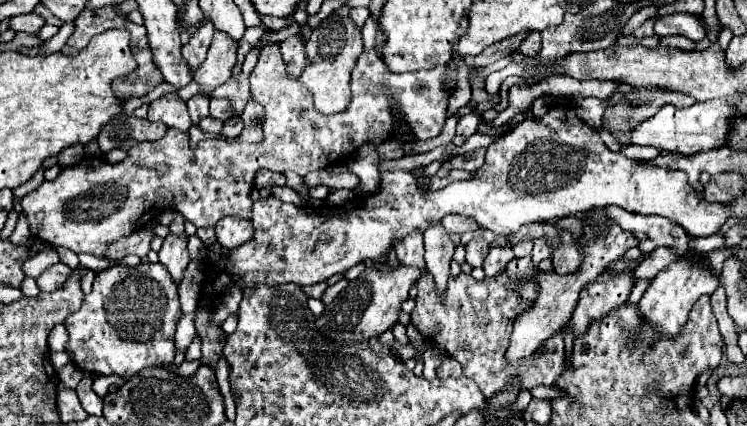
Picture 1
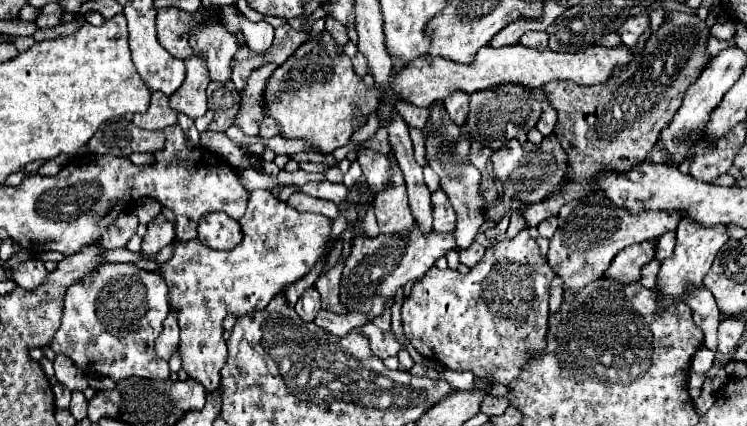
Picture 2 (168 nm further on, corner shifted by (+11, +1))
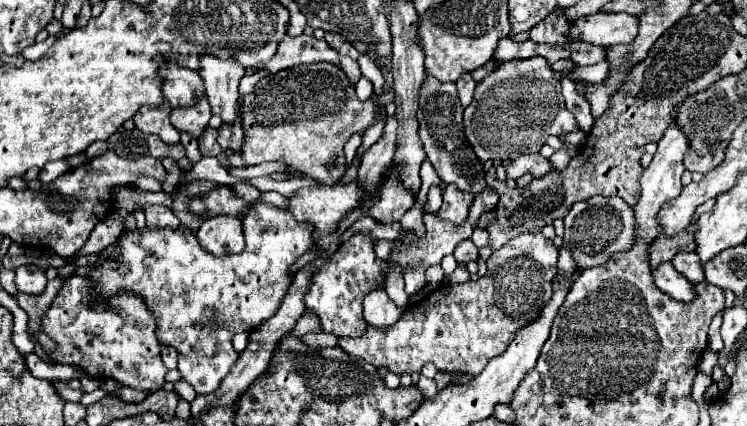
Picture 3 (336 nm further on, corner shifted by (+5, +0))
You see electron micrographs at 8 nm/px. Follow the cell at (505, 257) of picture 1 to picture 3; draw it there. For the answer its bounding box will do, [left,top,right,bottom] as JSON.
[454,241,478,263]

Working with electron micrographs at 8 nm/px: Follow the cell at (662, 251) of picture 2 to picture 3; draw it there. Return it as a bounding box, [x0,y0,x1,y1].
[670,253,704,283]

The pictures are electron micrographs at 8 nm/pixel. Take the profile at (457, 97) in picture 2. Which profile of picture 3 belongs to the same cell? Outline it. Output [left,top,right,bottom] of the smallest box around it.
[456,73,476,107]

